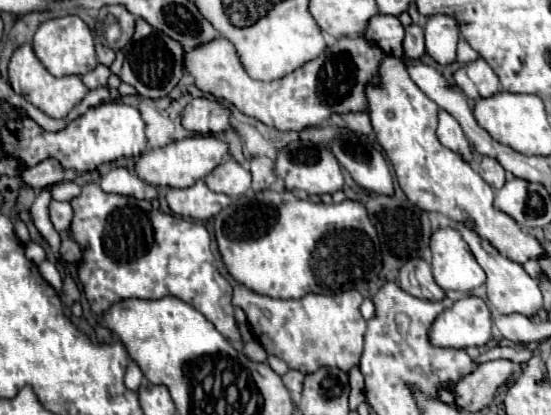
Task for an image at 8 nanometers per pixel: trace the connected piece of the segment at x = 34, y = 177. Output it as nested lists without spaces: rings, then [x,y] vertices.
[[[45,159],[37,163],[35,167],[27,167],[21,173],[25,185],[31,185],[33,189],[45,189],[47,185],[55,185],[65,177],[65,169],[57,159]]]

